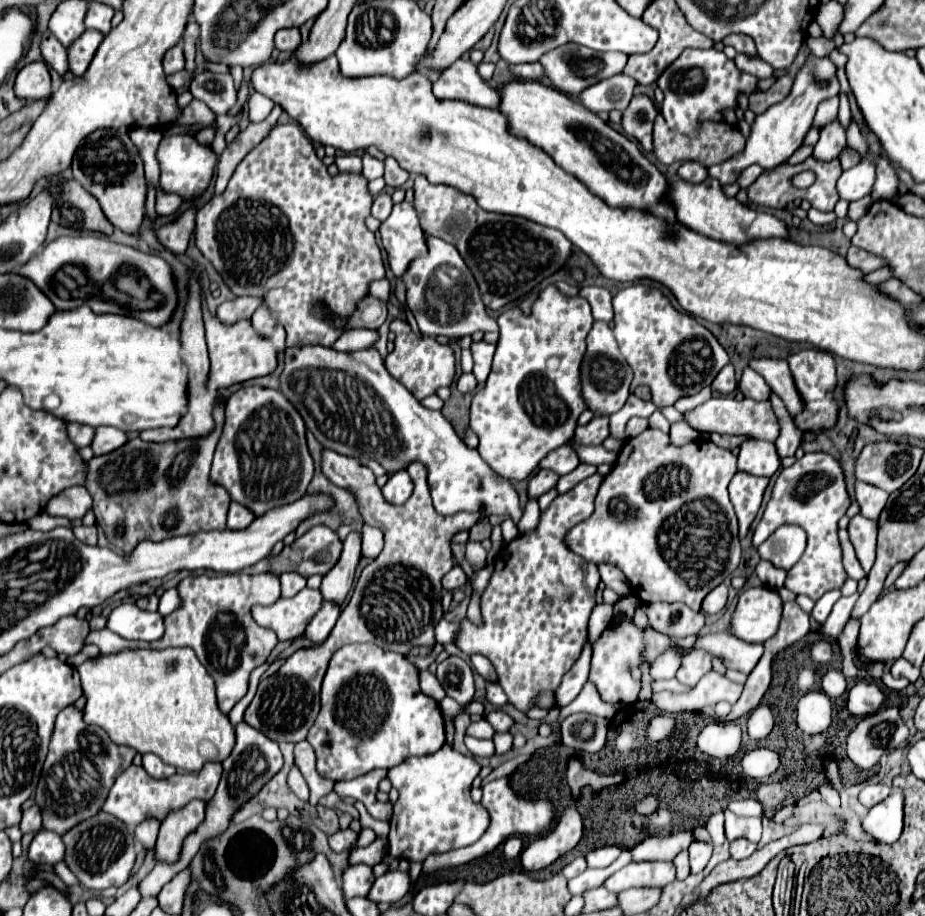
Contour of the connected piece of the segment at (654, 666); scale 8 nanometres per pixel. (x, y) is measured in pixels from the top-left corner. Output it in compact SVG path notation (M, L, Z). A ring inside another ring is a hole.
M667 648L651 662L651 678L653 680L671 680L681 666L681 650Z

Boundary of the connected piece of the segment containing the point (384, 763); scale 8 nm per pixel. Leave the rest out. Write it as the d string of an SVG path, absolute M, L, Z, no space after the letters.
M349 644L331 660L321 688L321 710L307 734L317 754L317 772L329 780L353 780L375 768L391 770L409 756L427 756L445 744L445 724L439 704L419 688L419 670L397 652L383 652L375 644Z

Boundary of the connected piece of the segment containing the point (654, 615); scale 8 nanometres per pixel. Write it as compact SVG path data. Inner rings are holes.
M643 604L643 610L649 618L649 626L661 634L685 638L697 634L705 624L705 614L687 608L685 604Z

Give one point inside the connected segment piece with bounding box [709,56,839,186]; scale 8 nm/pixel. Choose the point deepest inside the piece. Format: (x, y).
(778, 132)

